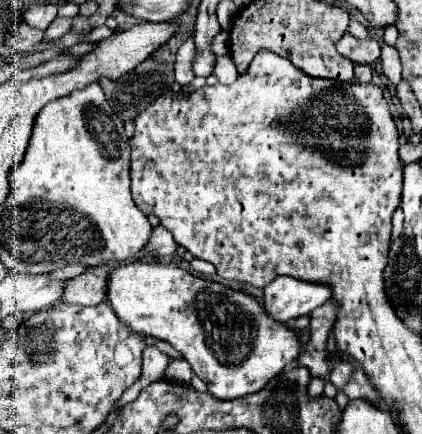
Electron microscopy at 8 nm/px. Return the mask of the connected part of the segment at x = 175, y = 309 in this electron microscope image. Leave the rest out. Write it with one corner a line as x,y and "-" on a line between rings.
132,262
112,268
106,304
134,334
170,342
218,400
256,394
300,352
294,330
268,318
252,296
212,278
192,276
174,264

